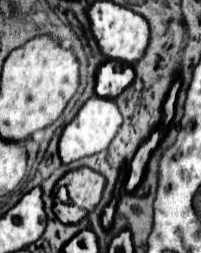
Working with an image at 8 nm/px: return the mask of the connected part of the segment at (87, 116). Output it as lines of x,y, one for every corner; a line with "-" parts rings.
91,97
77,113
77,117
63,129
63,135
59,139
59,157
63,163
73,163
81,157
101,153
109,147
113,137
119,133
123,125
121,111
113,99
103,99
103,97

